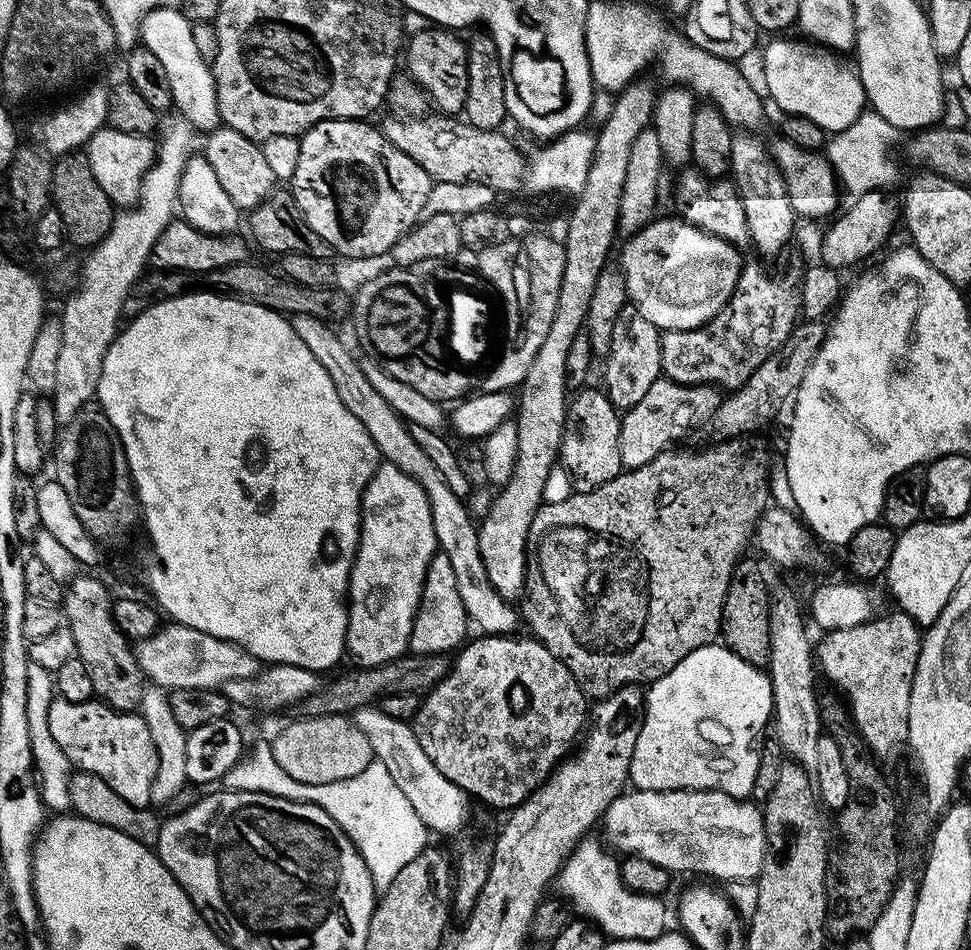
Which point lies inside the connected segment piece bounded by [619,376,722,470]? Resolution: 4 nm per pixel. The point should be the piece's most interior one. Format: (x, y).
(651, 426)

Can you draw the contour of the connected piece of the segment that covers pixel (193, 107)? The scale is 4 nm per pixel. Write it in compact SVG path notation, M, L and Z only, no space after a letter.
M179 7L155 8L143 19L140 26L140 40L143 47L149 48L162 61L167 76L170 78L172 102L183 119L193 129L207 134L214 128L221 127L220 107L216 97L216 83L212 77L209 61L198 54L198 46L194 43L193 24L184 16Z

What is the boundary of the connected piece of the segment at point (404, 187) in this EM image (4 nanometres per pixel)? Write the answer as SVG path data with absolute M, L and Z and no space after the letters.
M323 120L309 128L303 136L299 137L300 153L298 154L298 166L294 170L290 181L290 191L296 199L295 208L304 217L304 220L310 226L310 230L314 230L314 234L318 234L318 238L322 238L322 242L329 244L337 257L367 258L371 255L391 252L394 245L404 237L404 233L411 232L421 219L426 206L426 194L430 194L434 183L426 174L426 170L422 170L422 166L418 166L418 162L414 162L414 158L402 154L402 150L398 150L398 146L391 144L375 123L368 123L372 122L365 122L364 120Z

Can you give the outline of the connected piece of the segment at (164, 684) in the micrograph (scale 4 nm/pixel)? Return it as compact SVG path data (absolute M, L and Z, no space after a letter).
M165 623L150 638L135 645L137 662L145 677L155 687L165 690L178 688L214 688L229 684L238 678L250 678L260 671L261 661L241 644L222 638L214 638L202 630L194 630L185 624Z

